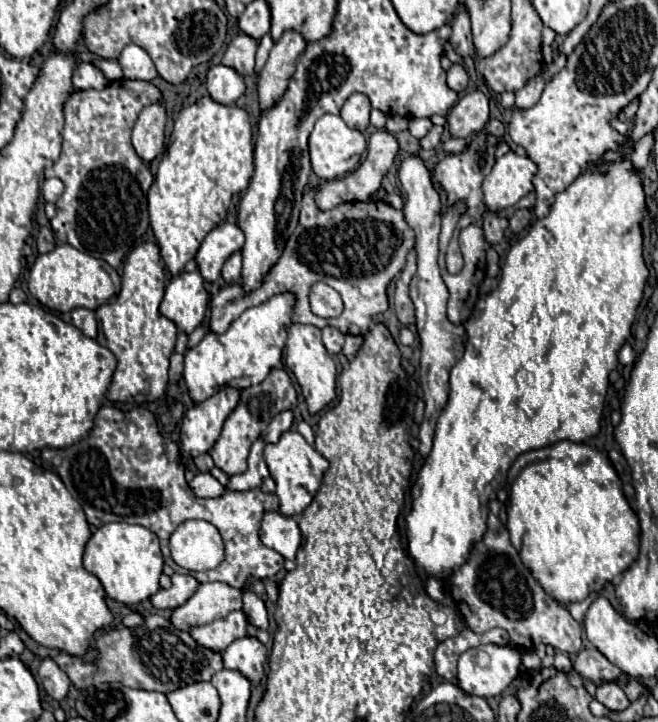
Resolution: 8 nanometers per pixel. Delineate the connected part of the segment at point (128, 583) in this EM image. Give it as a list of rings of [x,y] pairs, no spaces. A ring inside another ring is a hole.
[[[127,522],[105,524],[87,542],[83,566],[87,572],[95,574],[101,580],[109,598],[123,602],[127,606],[139,604],[159,590],[159,576],[163,572],[159,538],[151,530],[137,524]]]

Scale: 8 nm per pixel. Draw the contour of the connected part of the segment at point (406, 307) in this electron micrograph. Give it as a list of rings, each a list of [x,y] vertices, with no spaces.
[[[415,250],[409,252],[407,256],[407,264],[399,276],[399,280],[395,282],[395,314],[399,318],[399,322],[403,326],[411,326],[415,324],[415,316],[413,316],[413,302],[409,298],[409,282],[415,274]]]

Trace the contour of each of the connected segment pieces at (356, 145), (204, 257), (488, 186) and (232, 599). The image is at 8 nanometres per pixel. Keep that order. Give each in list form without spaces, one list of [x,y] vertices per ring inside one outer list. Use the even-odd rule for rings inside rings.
[[[325,114],[323,118],[319,118],[319,122],[315,122],[315,128],[309,136],[309,150],[311,150],[311,166],[313,172],[321,178],[321,180],[335,180],[345,176],[347,172],[353,172],[359,166],[361,154],[365,152],[365,136],[355,130],[349,128],[341,116],[335,114]]]
[[[223,222],[215,230],[211,230],[211,234],[207,234],[195,258],[203,278],[209,282],[217,280],[225,260],[233,252],[241,250],[243,242],[245,242],[245,234],[235,222]]]
[[[507,152],[505,156],[501,156],[493,170],[485,176],[483,180],[483,202],[487,204],[487,208],[495,214],[503,214],[503,216],[511,216],[515,210],[521,210],[521,208],[533,208],[535,206],[535,200],[537,200],[537,194],[535,194],[535,188],[533,188],[533,176],[537,172],[537,164],[533,160],[529,160],[527,156],[517,156],[515,152]]]
[[[223,582],[199,584],[197,592],[179,608],[173,610],[171,622],[181,630],[207,624],[243,608],[243,592]]]

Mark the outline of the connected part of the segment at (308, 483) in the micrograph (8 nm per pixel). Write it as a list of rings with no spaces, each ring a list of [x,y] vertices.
[[[291,430],[285,432],[277,444],[265,446],[265,464],[271,472],[271,478],[277,484],[279,514],[283,516],[299,516],[305,512],[305,508],[313,502],[315,494],[319,492],[323,474],[329,468],[329,462],[311,444],[307,444],[299,432]]]

